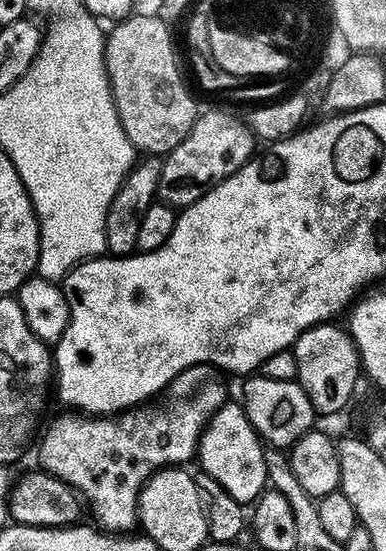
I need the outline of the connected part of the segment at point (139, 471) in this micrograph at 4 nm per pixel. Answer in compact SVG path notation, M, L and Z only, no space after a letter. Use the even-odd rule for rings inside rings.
M197 365L195 369L181 373L170 384L164 394L165 399L162 399L167 401L159 400L112 417L66 415L70 417L60 418L42 441L42 450L38 453L42 460L41 468L56 480L77 489L89 512L90 509L94 512L93 520L105 532L111 535L133 534L140 525L139 494L146 488L146 483L164 469L189 466L189 461L198 457L202 434L217 413L228 404L226 385L217 376L221 377L211 366Z

